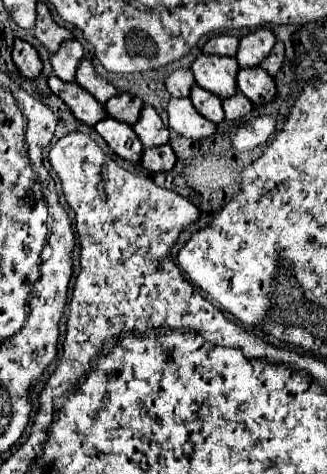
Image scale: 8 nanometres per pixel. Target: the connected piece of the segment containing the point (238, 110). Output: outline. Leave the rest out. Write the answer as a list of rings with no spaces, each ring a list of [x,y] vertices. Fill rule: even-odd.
[[[237,92],[231,98],[223,100],[223,110],[225,110],[225,118],[227,120],[237,120],[237,118],[249,114],[251,108],[253,108],[251,100],[247,100],[241,92]]]

